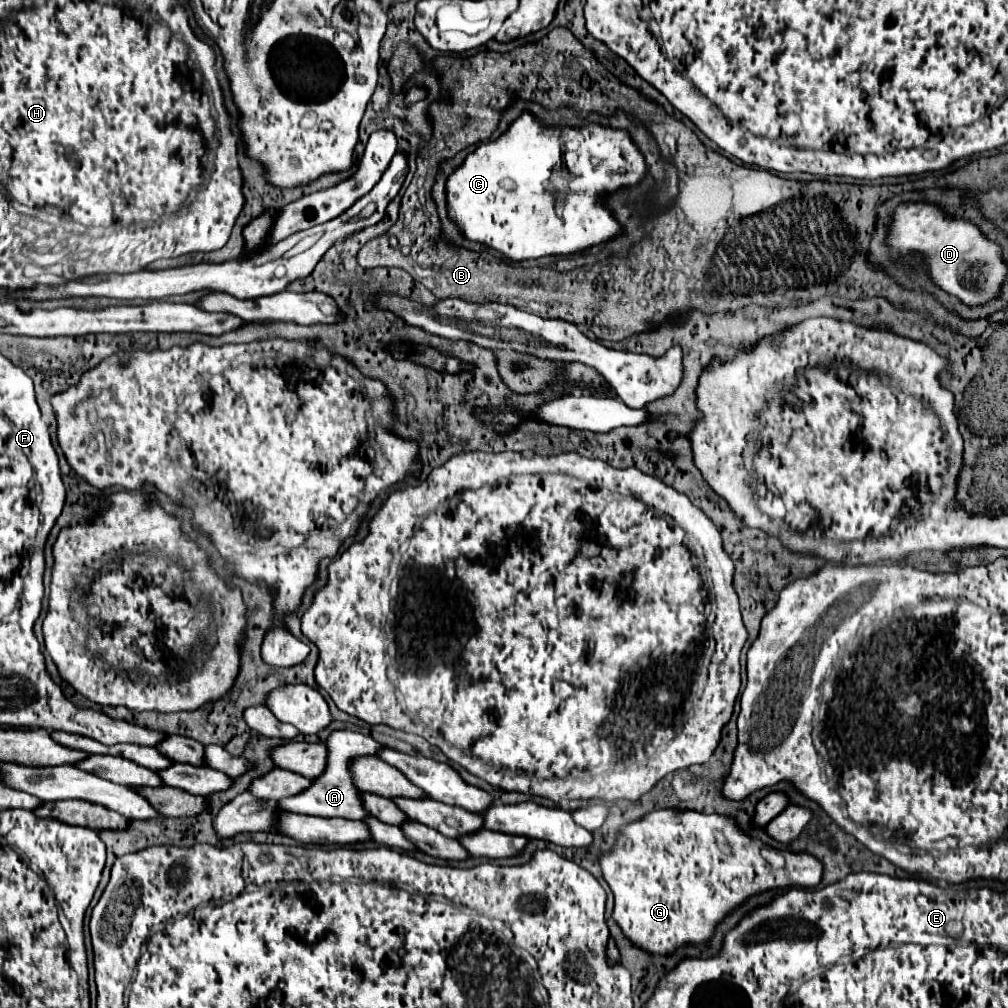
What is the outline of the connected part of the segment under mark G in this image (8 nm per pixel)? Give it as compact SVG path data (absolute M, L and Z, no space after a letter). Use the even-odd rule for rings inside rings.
M657 810L637 822L625 824L613 850L601 856L601 868L603 878L615 894L615 922L633 944L655 954L669 954L687 942L705 942L707 938L711 938L715 924L721 922L725 914L729 914L733 908L737 908L743 900L747 900L753 894L785 886L813 888L821 882L823 874L821 862L809 854L769 850L757 838L743 834L733 822L733 818L719 814L701 814L693 810ZM715 830L723 832L729 852L723 852L717 846ZM771 852L781 854L783 862L779 864L767 860Z

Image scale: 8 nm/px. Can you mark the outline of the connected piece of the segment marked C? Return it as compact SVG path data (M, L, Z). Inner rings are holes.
M525 112L523 116L519 116L519 120L515 120L515 122L511 124L511 128L509 128L503 136L499 136L499 138L493 140L493 142L483 142L483 144L481 144L473 154L469 154L469 156L465 158L465 162L449 176L449 180L447 180L449 216L453 218L453 222L461 228L461 232L463 232L469 240L483 242L483 244L487 244L487 246L491 246L491 248L503 252L503 254L509 256L511 260L517 260L517 262L519 262L519 260L527 260L527 258L541 258L541 256L547 256L547 254L563 254L563 256L567 256L567 254L573 254L573 252L581 252L581 250L585 250L585 248L589 248L589 246L593 246L593 244L607 242L609 238L613 238L615 234L621 232L619 222L603 208L601 196L607 194L607 192L615 192L615 190L621 188L621 186L637 184L637 182L645 176L645 172L647 172L647 170L645 170L645 160L643 160L641 152L639 152L637 146L631 142L631 138L629 138L629 134L627 134L625 130L611 130L611 128L605 128L605 126L599 126L599 124L589 124L589 126L579 128L579 130L573 130L573 128L567 128L567 126L563 126L563 128L547 128L541 120L537 120L535 116L531 116L529 112ZM563 140L583 140L583 142L581 142L579 150L575 150L575 152L565 152L565 154L563 154L563 152L561 152ZM561 164L565 164L565 166L569 168L569 172L571 172L573 176L577 176L577 180L575 180L575 190L569 194L569 200L557 204L557 202L553 200L551 190L549 190L549 182L551 182L553 170L559 168Z

